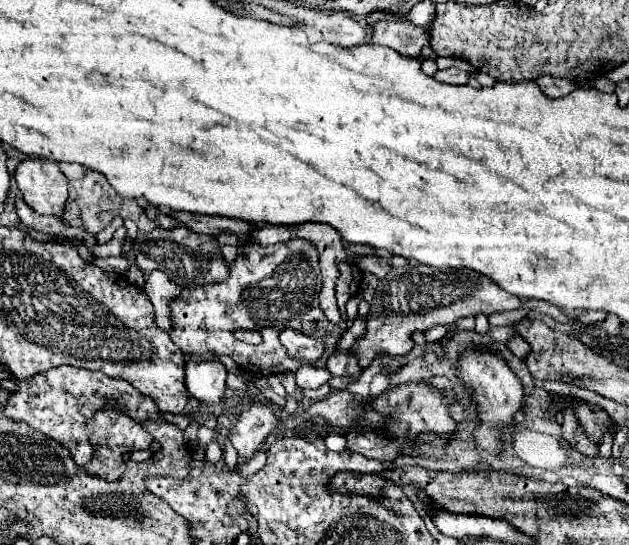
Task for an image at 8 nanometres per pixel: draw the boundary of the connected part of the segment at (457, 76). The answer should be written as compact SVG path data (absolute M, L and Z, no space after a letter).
M445 69L445 71L437 71L433 75L437 81L441 83L451 83L451 85L465 85L469 75L465 71L459 71L459 69Z

